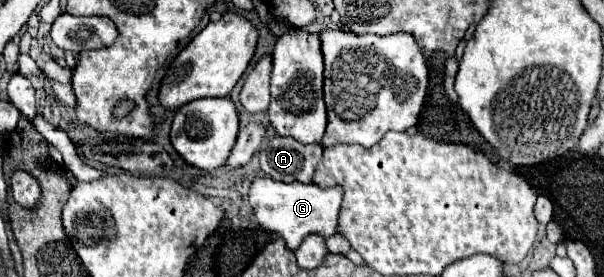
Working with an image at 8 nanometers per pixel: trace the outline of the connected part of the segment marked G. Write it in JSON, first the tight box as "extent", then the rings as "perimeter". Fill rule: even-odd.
{"extent":[248,178,342,250],"perimeter":[[[256,178],[250,186],[248,198],[260,226],[268,232],[282,236],[286,248],[296,250],[302,238],[308,234],[318,234],[324,238],[334,234],[334,226],[338,224],[342,190],[338,190],[338,186],[322,190],[320,186],[314,184],[300,184],[300,182],[284,184],[284,182],[274,182],[272,178]]]}

